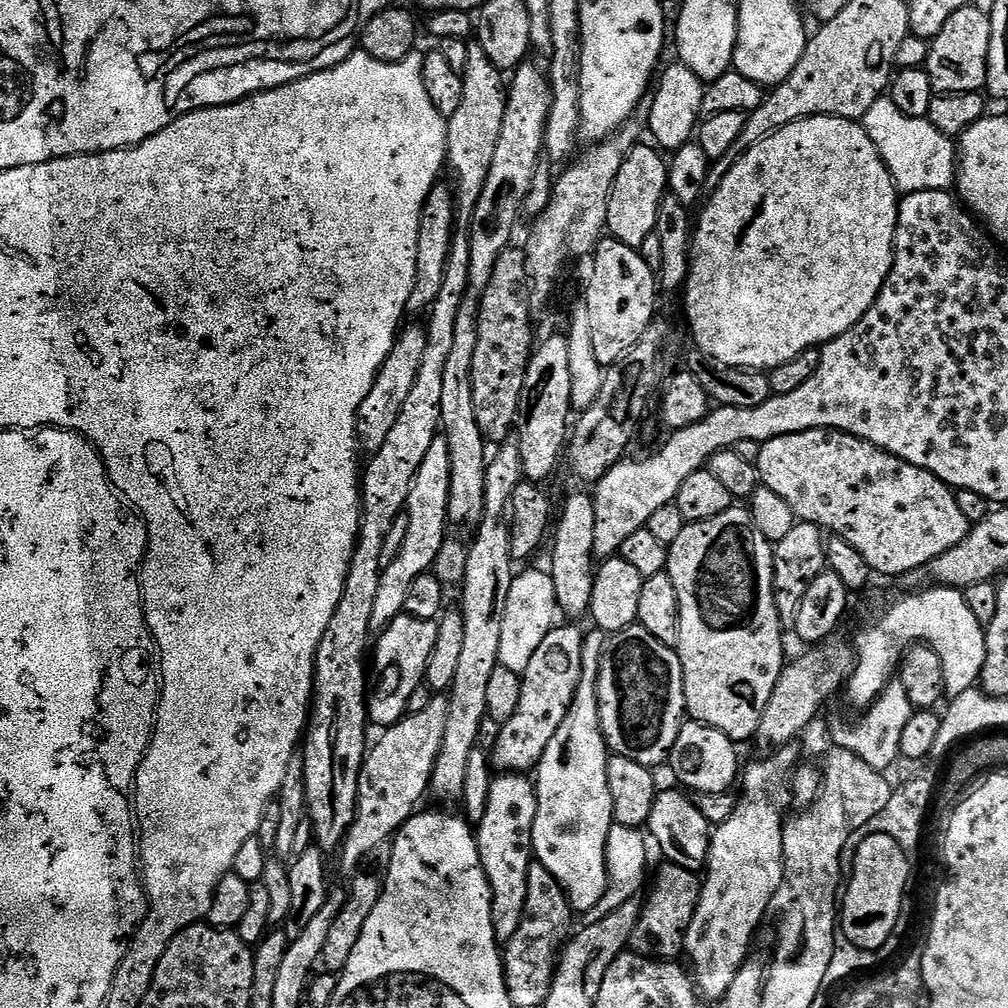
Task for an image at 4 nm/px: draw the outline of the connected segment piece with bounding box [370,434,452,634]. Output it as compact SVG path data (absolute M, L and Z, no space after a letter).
M437 434L434 442L430 442L430 450L426 453L426 458L422 458L422 466L418 466L414 486L410 486L410 498L406 509L410 518L410 527L407 529L406 540L398 556L391 564L382 568L382 582L378 582L374 611L370 613L373 633L383 632L394 622L394 618L398 618L405 611L410 588L420 575L427 573L435 565L438 554L444 549L446 543L444 535L450 532L448 503L451 478L450 446L443 434Z

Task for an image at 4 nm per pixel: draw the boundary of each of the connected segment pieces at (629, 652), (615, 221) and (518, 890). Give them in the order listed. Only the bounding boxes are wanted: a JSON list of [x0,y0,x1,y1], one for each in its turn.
[[598,622,686,768],[606,143,669,250],[476,774,536,940]]

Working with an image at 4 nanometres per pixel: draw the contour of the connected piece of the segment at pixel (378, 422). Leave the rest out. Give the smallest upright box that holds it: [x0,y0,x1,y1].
[356,323,428,454]

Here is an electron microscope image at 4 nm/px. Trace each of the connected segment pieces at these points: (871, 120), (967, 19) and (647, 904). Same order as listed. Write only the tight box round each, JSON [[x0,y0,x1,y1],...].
[[862,98,957,193],[926,6,992,93],[631,862,701,961]]

